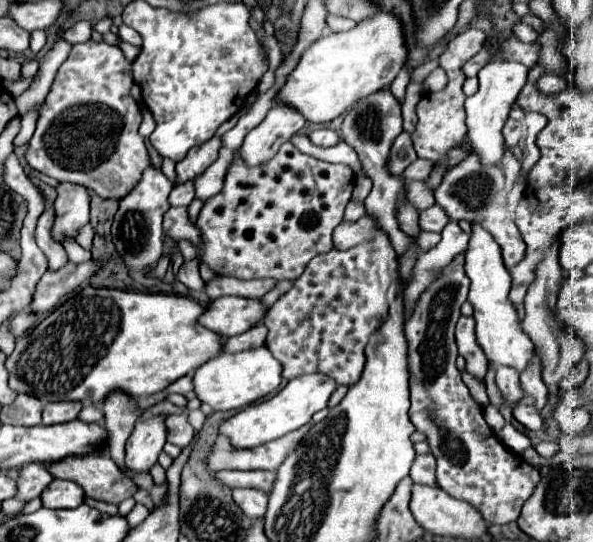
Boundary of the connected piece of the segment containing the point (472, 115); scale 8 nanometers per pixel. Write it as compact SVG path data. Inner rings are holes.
M494 61L482 67L478 73L480 89L466 99L466 127L468 127L468 141L472 145L472 153L478 155L480 163L486 167L498 167L504 157L504 135L502 127L512 111L512 105L516 103L522 87L528 79L528 67L522 63L510 63L510 61Z

